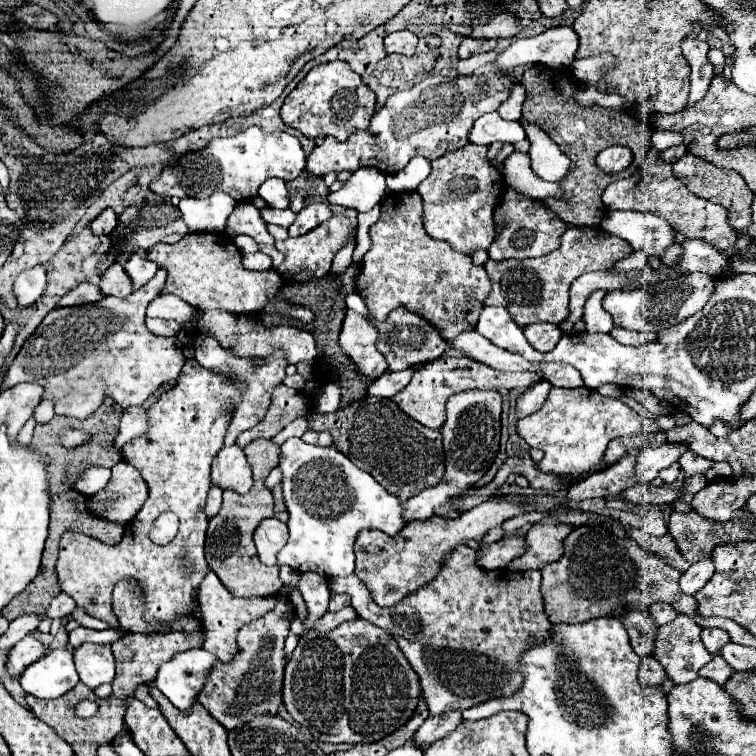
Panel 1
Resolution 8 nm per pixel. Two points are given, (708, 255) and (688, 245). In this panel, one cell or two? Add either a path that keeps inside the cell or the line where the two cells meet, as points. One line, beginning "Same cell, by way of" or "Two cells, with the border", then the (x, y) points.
Same cell, by way of (699, 252)

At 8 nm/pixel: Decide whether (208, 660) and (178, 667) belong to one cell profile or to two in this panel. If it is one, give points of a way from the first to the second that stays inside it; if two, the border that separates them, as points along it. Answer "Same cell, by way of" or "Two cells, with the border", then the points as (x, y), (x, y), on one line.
Same cell, by way of (193, 665)

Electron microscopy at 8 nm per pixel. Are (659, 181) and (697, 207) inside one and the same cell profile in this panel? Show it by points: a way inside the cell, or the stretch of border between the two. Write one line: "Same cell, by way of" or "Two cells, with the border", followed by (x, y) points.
Same cell, by way of (668, 205)

